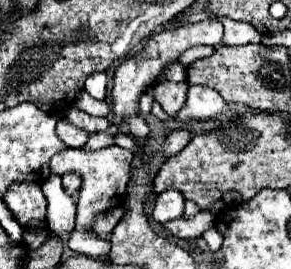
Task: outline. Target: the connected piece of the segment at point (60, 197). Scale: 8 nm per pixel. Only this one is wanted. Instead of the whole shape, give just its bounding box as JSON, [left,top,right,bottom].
[41,175,77,237]

